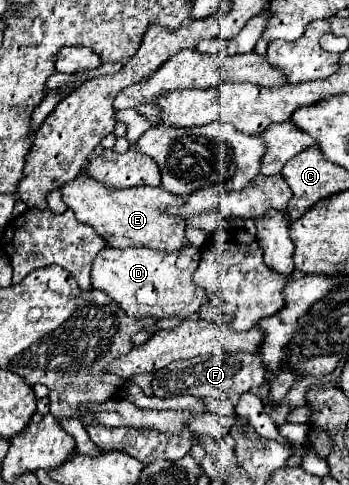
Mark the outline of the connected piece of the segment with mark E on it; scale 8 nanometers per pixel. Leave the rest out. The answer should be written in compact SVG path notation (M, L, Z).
M82 175L62 187L62 197L64 203L76 213L76 219L94 227L96 233L106 239L108 247L114 249L148 247L154 251L172 253L188 245L184 235L186 229L184 219L176 219L176 215L168 215L168 207L180 207L180 203L184 203L184 197L172 195L162 187L144 185L144 187L116 191L104 187L96 179Z

